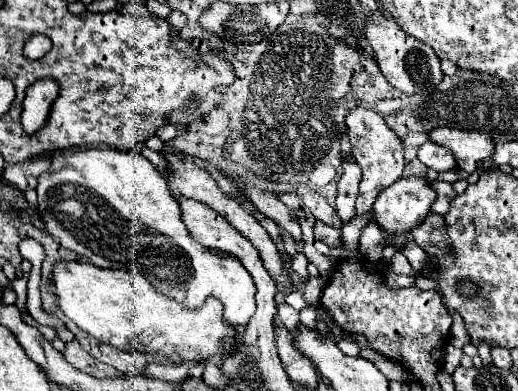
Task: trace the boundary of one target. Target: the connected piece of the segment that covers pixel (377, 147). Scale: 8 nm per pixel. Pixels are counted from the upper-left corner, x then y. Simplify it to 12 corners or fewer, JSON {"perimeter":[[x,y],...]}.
{"perimeter":[[374,111],[346,115],[362,169],[356,213],[402,177],[404,147]]}

